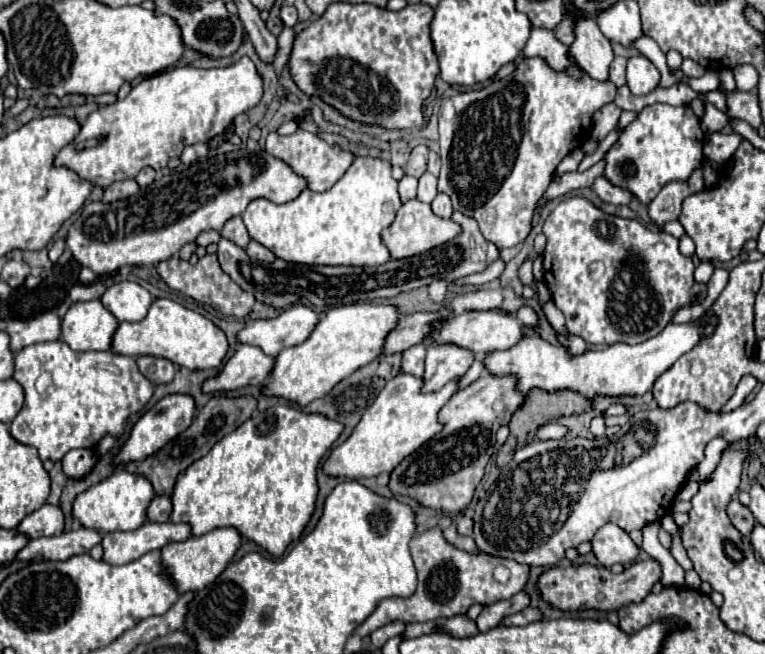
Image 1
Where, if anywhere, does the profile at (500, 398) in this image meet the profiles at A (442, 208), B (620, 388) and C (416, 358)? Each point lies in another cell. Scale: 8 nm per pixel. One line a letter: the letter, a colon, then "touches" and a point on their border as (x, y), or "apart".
A: apart
B: touches (510, 374)
C: apart

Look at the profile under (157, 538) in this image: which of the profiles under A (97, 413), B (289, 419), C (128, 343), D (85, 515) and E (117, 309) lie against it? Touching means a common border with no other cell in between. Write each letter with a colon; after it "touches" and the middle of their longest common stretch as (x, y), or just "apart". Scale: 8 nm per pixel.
A: apart
B: touches (183, 522)
C: apart
D: touches (126, 530)
E: apart

